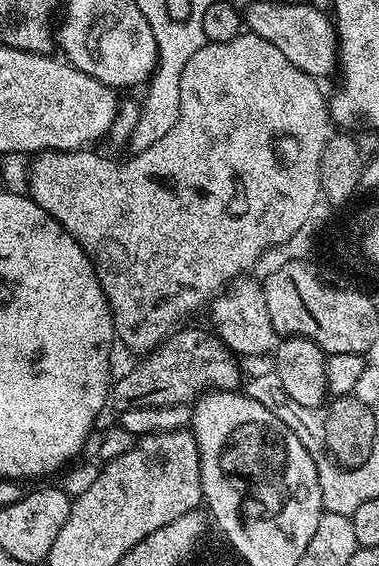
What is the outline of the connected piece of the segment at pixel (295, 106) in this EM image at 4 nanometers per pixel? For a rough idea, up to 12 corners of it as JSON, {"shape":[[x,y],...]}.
{"shape":[[243,31],[117,165],[30,163],[120,345],[157,349],[292,239],[327,94]]}

